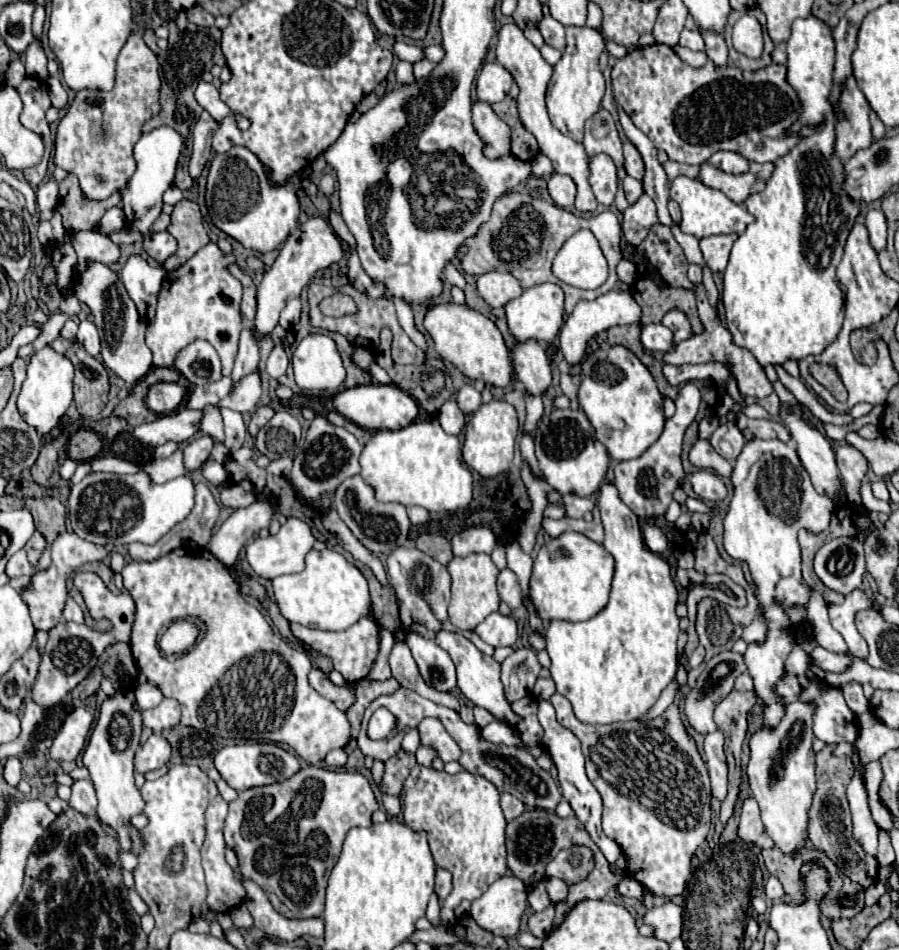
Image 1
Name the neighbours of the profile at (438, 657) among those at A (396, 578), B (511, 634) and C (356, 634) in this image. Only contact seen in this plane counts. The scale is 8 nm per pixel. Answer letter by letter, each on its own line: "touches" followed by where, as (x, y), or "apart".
A: touches (420, 635)
B: apart
C: apart

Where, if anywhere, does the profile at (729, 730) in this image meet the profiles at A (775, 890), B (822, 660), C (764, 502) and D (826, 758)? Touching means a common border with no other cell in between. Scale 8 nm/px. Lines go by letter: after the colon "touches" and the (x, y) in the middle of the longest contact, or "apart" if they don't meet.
A: apart
B: apart
C: touches (757, 696)
D: apart

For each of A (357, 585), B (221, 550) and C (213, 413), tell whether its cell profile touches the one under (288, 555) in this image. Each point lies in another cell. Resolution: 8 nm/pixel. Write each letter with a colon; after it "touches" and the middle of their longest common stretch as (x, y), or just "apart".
A: touches (295, 572)
B: touches (250, 540)
C: apart

